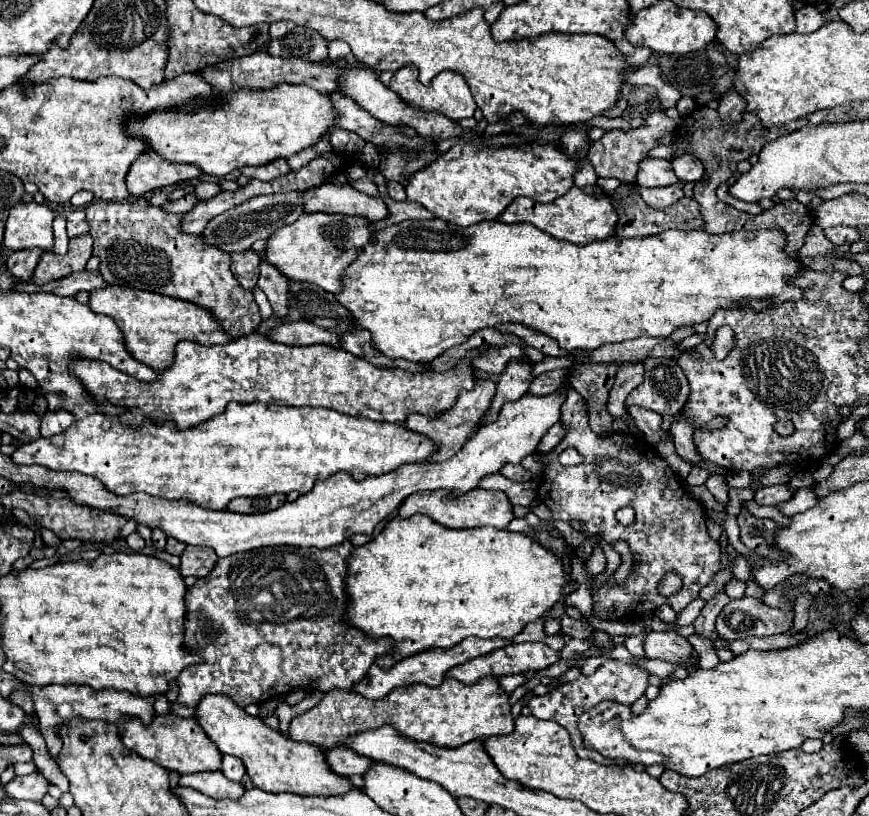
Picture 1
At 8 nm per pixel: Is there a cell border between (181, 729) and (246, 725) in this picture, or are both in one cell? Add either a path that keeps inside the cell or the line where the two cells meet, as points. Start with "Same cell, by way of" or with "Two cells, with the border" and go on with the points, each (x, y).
Two cells, with the border (193, 719), (199, 723), (203, 732), (209, 737), (209, 740), (216, 744), (216, 747), (219, 747), (219, 750), (224, 755)

